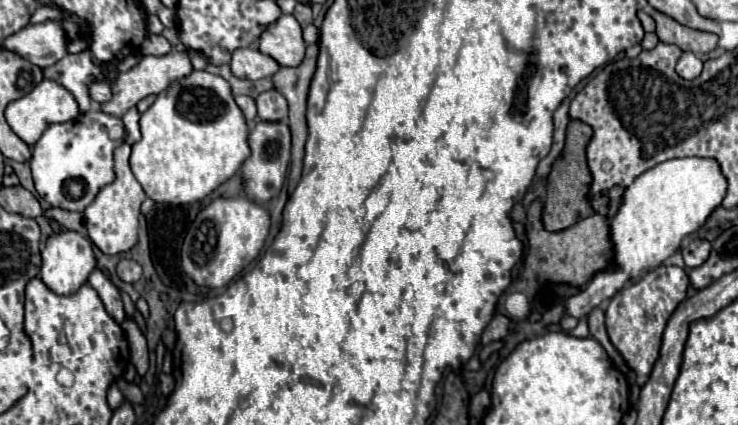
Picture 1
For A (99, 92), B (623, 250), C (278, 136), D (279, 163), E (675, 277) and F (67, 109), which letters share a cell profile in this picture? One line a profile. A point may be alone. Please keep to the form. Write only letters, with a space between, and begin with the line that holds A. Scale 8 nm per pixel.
A
B
C D
E
F

